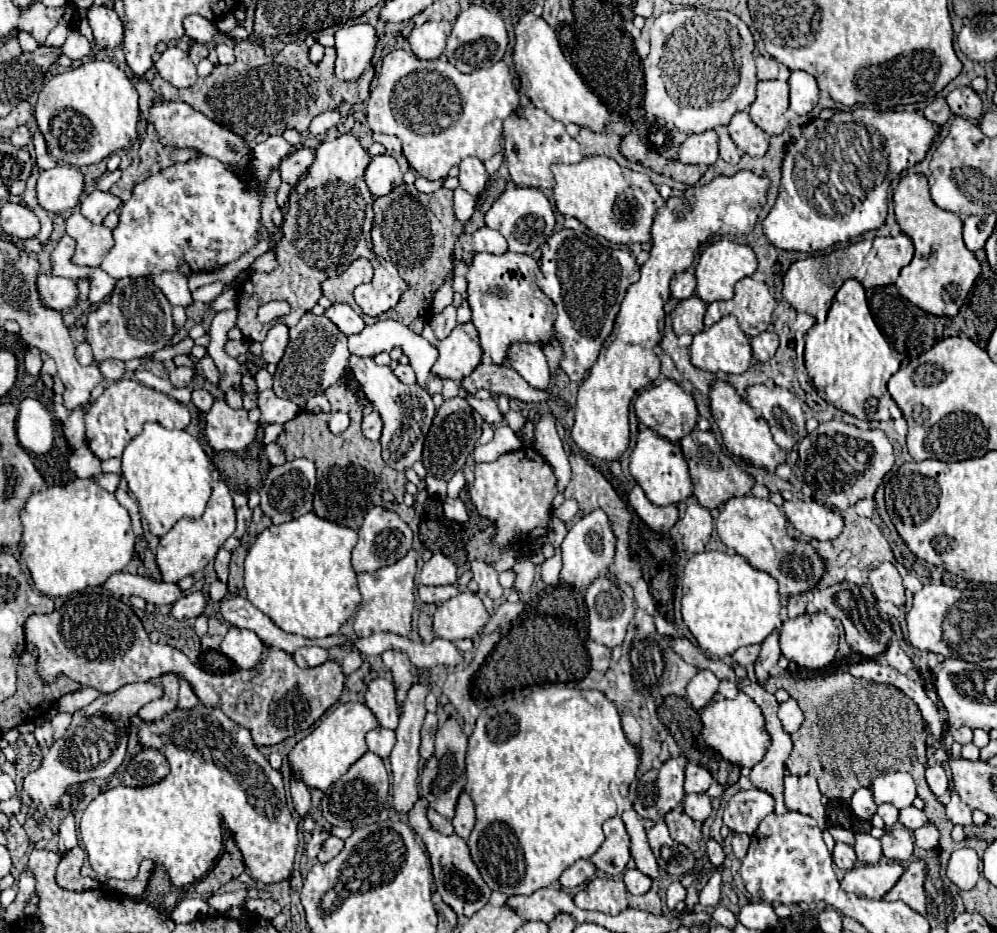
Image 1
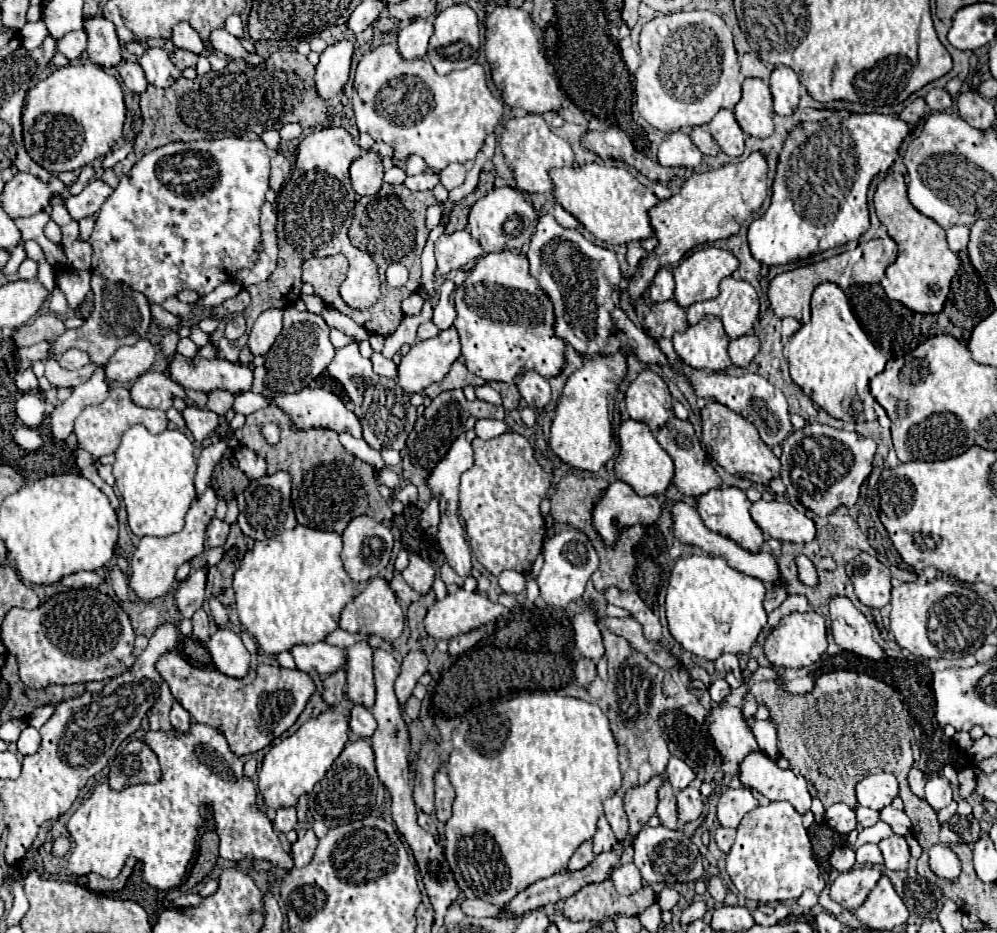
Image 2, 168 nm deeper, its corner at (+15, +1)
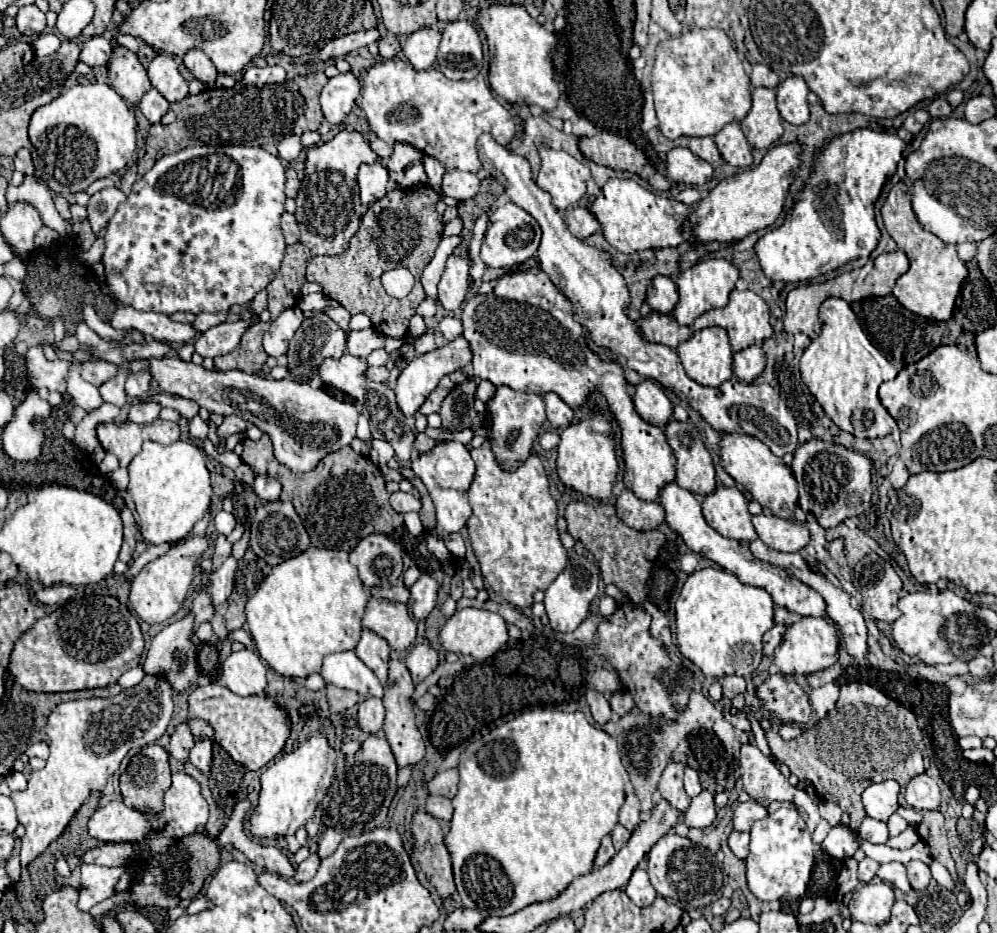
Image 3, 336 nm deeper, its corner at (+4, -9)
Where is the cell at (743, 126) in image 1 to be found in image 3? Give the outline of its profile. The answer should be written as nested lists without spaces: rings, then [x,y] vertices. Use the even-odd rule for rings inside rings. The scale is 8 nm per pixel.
[[[738,122],[726,124],[716,136],[714,142],[722,154],[722,158],[736,166],[736,168],[746,168],[752,164],[752,146],[748,144],[742,128]]]

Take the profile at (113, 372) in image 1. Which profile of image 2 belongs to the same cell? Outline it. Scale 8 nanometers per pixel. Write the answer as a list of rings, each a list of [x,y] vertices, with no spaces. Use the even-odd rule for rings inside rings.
[[[139,340],[133,346],[121,346],[105,366],[105,376],[111,382],[133,382],[143,370],[147,372],[155,360],[155,348],[149,340]]]

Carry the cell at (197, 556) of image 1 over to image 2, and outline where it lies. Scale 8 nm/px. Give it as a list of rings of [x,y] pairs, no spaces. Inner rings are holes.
[[[209,488],[199,500],[195,500],[185,516],[185,526],[181,532],[163,536],[163,538],[141,538],[133,558],[131,558],[131,574],[129,574],[129,586],[131,590],[145,602],[159,598],[167,594],[175,584],[175,572],[183,562],[189,562],[197,554],[203,552],[205,544],[205,530],[209,526],[209,520],[213,520],[213,512],[217,506],[217,496],[213,488]]]

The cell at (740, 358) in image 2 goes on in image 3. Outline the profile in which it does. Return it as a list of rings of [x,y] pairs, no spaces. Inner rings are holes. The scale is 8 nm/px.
[[[748,346],[740,352],[734,352],[734,376],[752,382],[756,380],[766,368],[766,354],[760,346]]]

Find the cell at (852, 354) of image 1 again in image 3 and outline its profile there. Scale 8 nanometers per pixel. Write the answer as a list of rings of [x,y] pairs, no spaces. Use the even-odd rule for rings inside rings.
[[[842,298],[824,300],[820,306],[820,320],[822,332],[804,350],[800,360],[802,382],[840,430],[850,432],[856,438],[876,438],[890,434],[896,428],[896,422],[880,404],[878,386],[896,378],[898,370],[878,348],[872,346],[850,304]]]

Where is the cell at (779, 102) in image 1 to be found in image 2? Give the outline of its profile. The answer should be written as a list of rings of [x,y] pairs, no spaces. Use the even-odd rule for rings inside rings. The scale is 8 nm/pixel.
[[[745,78],[743,98],[735,106],[735,120],[753,138],[773,134],[773,100],[769,86],[759,78]]]

